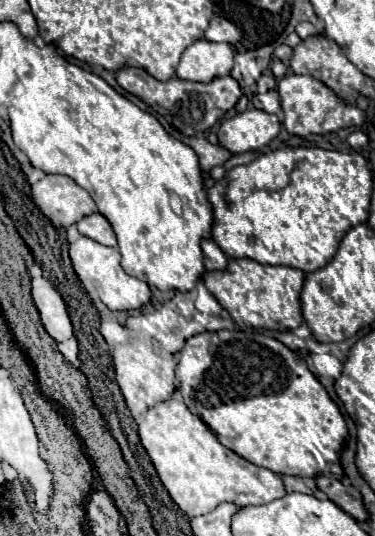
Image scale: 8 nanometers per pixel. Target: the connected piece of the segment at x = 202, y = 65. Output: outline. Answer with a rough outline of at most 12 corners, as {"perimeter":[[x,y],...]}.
{"perimeter":[[193,42],[181,56],[177,76],[211,82],[233,68],[225,42]]}

